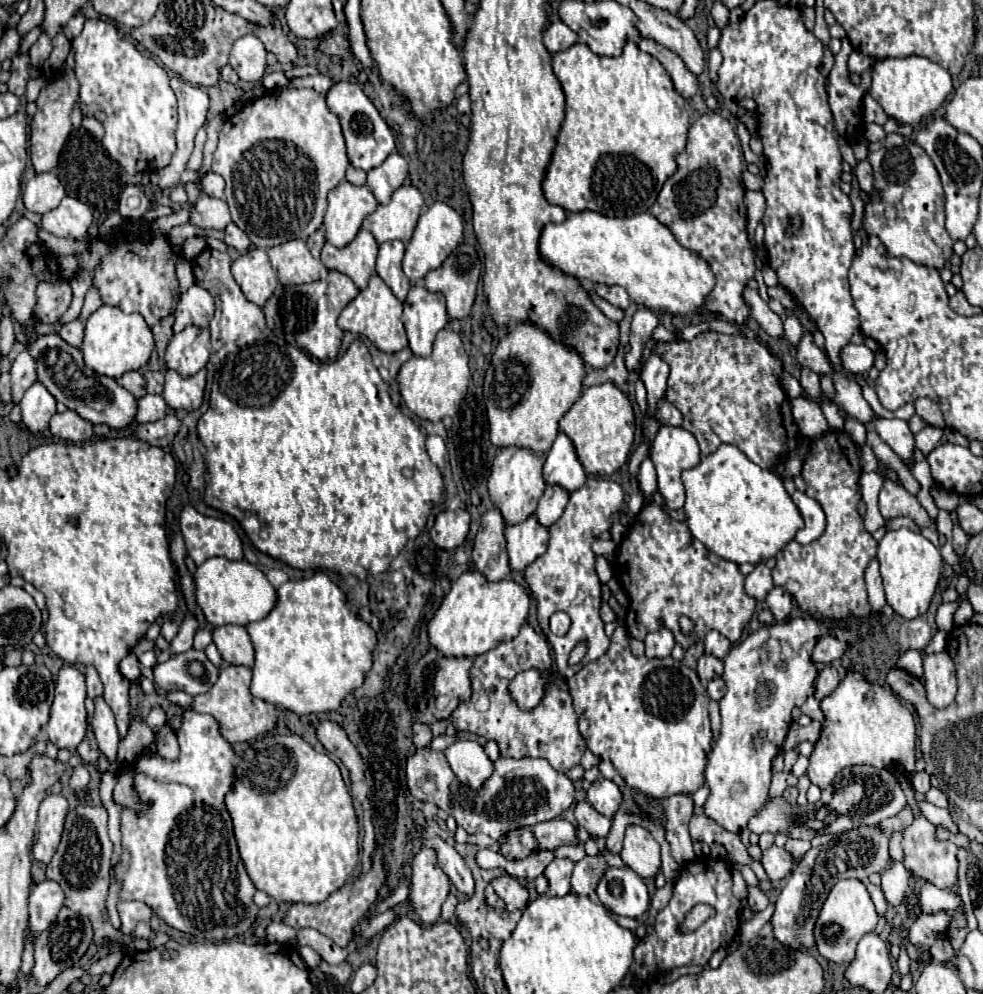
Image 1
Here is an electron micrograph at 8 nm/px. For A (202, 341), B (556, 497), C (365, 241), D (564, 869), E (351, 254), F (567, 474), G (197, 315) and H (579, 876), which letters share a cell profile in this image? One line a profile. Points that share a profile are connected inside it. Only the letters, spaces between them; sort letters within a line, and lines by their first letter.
A
B
C E
D
F
G
H

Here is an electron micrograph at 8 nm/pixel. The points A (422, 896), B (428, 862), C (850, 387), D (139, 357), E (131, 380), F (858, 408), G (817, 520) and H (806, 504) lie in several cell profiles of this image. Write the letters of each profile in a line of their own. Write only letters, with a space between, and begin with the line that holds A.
A B
C F
D
E
G H

